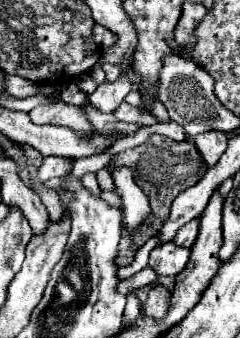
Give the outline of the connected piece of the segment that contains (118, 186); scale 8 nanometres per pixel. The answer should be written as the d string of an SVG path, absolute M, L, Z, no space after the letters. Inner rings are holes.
M111 162L111 164L105 166L105 170L111 174L111 178L115 182L115 192L119 194L119 198L123 202L121 210L123 210L125 228L129 232L137 232L139 226L145 222L145 218L151 214L149 198L135 184L131 168L127 168L127 166L113 166L113 162Z

